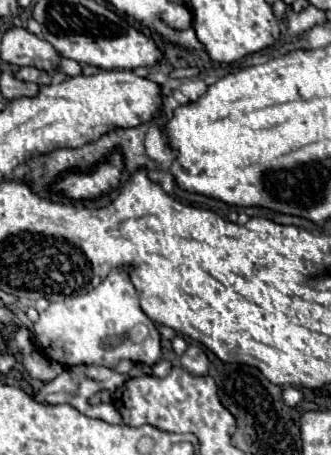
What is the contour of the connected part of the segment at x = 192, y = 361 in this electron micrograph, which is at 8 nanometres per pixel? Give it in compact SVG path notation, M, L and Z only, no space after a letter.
M189 344L185 354L181 356L181 366L191 374L199 374L199 376L207 374L207 364L209 360L205 352L201 350L201 346L195 346L195 344Z

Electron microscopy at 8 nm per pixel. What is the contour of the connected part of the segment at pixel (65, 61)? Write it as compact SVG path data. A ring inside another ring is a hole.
M61 58L59 70L61 70L65 76L81 76L81 74L83 74L81 64L75 62L75 60L69 60L69 58Z

